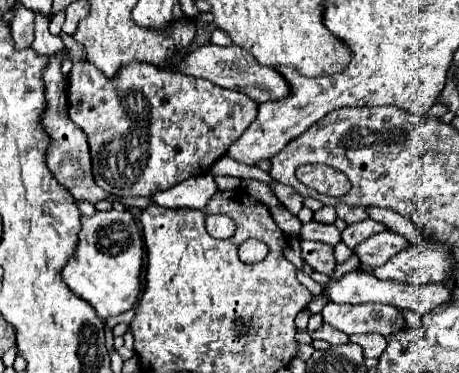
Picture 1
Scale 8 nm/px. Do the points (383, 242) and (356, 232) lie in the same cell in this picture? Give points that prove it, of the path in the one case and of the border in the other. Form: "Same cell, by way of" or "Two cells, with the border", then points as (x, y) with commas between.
Two cells, with the border (353, 249), (360, 241), (387, 230)

